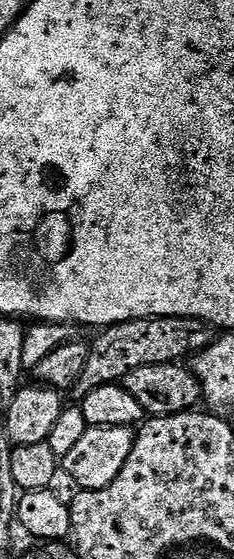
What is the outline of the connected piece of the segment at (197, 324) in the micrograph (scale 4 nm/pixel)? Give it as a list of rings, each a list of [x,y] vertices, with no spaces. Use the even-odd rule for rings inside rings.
[[[164,317],[163,319],[133,319],[127,323],[117,323],[97,332],[98,340],[93,340],[88,365],[80,373],[80,381],[72,388],[75,400],[82,400],[92,389],[104,385],[121,384],[132,369],[144,369],[144,365],[164,365],[182,363],[198,355],[205,347],[214,344],[215,328],[202,319],[192,317]]]

